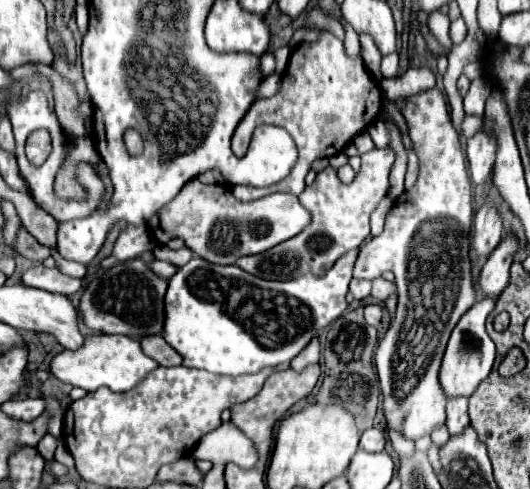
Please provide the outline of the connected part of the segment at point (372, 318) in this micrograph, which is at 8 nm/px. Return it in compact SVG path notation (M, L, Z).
M370 304L364 308L364 318L370 326L378 326L380 324L380 318L382 318L382 306L378 304Z

